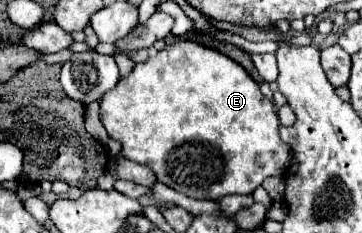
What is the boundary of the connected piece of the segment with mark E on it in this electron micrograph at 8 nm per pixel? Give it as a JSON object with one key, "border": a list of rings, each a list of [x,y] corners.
{"border":[[[178,41],[178,43],[172,43],[168,47],[164,47],[162,51],[158,53],[152,53],[148,57],[148,61],[144,63],[136,63],[136,67],[132,69],[130,75],[122,77],[118,81],[118,85],[110,91],[106,91],[100,99],[100,121],[108,133],[110,139],[118,141],[122,145],[122,151],[120,155],[124,159],[130,159],[130,161],[136,161],[136,163],[142,163],[142,165],[148,165],[156,179],[168,187],[172,187],[174,191],[178,193],[184,193],[192,199],[210,199],[212,201],[218,201],[222,199],[224,195],[232,195],[232,193],[240,193],[240,195],[248,195],[252,193],[258,185],[262,185],[262,181],[266,177],[282,177],[292,161],[292,149],[280,139],[278,135],[278,117],[276,117],[276,111],[274,111],[274,105],[270,99],[266,99],[258,87],[258,83],[244,71],[244,67],[240,67],[236,61],[232,61],[230,57],[226,57],[224,53],[216,51],[216,49],[210,49],[210,47],[204,47],[196,41]]]}

